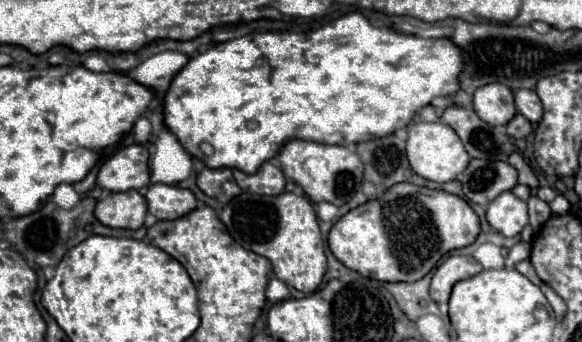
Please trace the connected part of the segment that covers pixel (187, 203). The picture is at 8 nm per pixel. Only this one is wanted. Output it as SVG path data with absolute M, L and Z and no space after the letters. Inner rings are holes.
M150 184L146 202L148 212L158 220L176 220L196 208L196 198L190 190L168 184Z

